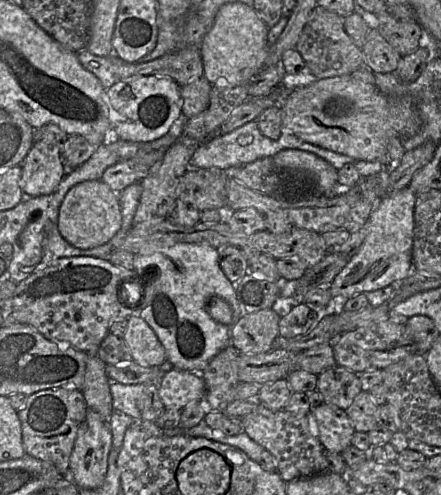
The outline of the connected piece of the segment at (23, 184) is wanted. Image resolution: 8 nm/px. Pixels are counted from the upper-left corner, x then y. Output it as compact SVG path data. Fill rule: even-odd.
M51 140L34 142L21 164L19 186L25 197L53 193L65 176L65 162Z

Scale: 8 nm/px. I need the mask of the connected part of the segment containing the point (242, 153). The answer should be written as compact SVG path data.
M250 121L230 133L218 135L201 143L195 149L190 159L189 167L190 169L219 168L226 170L230 167L241 166L253 162L259 158L273 158L277 153L285 149L299 149L311 152L328 161L336 168L336 170L339 170L345 164L351 164L356 161L350 156L305 142L290 132L283 132L276 140L270 139L260 132L256 121Z

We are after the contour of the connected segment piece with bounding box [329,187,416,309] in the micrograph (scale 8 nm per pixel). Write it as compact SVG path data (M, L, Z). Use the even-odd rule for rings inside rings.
M403 188L396 193L391 195L387 195L383 197L376 205L374 210L371 212L367 222L366 222L366 236L357 249L357 251L349 258L348 264L342 269L333 279L331 284L329 285L331 294L333 296L333 304L338 303L341 309L341 302L344 300L355 296L360 293L365 293L369 291L374 291L378 289L382 289L389 285L397 285L402 282L413 270L413 262L412 262L412 248L413 248L413 230L414 230L414 209L415 209L416 195L408 188Z

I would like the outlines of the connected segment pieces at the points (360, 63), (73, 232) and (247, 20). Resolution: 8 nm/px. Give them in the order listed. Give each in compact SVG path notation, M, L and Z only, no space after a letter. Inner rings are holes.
M319 5L314 8L303 28L296 49L306 63L308 72L316 79L351 75L365 67L362 49L354 44L344 29L344 17Z
M89 180L77 184L65 195L58 217L58 229L62 237L80 249L90 249L109 242L122 225L119 194L101 180Z
M242 2L222 5L200 45L203 77L212 85L235 87L248 84L267 65L269 29L254 7Z

